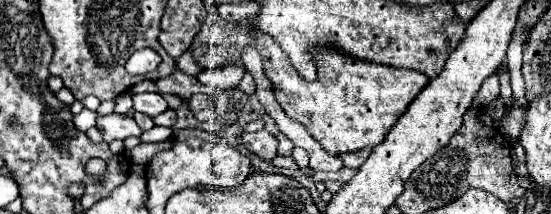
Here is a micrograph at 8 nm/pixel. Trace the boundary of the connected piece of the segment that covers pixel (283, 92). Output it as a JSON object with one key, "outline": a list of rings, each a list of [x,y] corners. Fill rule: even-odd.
{"outline":[[[250,30],[250,38],[262,54],[264,74],[274,84],[274,96],[286,116],[304,124],[312,138],[332,156],[378,146],[408,104],[428,84],[428,78],[416,70],[364,64],[364,60],[348,60],[348,56],[336,56],[336,52],[320,58],[320,80],[308,84],[296,76],[288,56],[270,36]]]}

